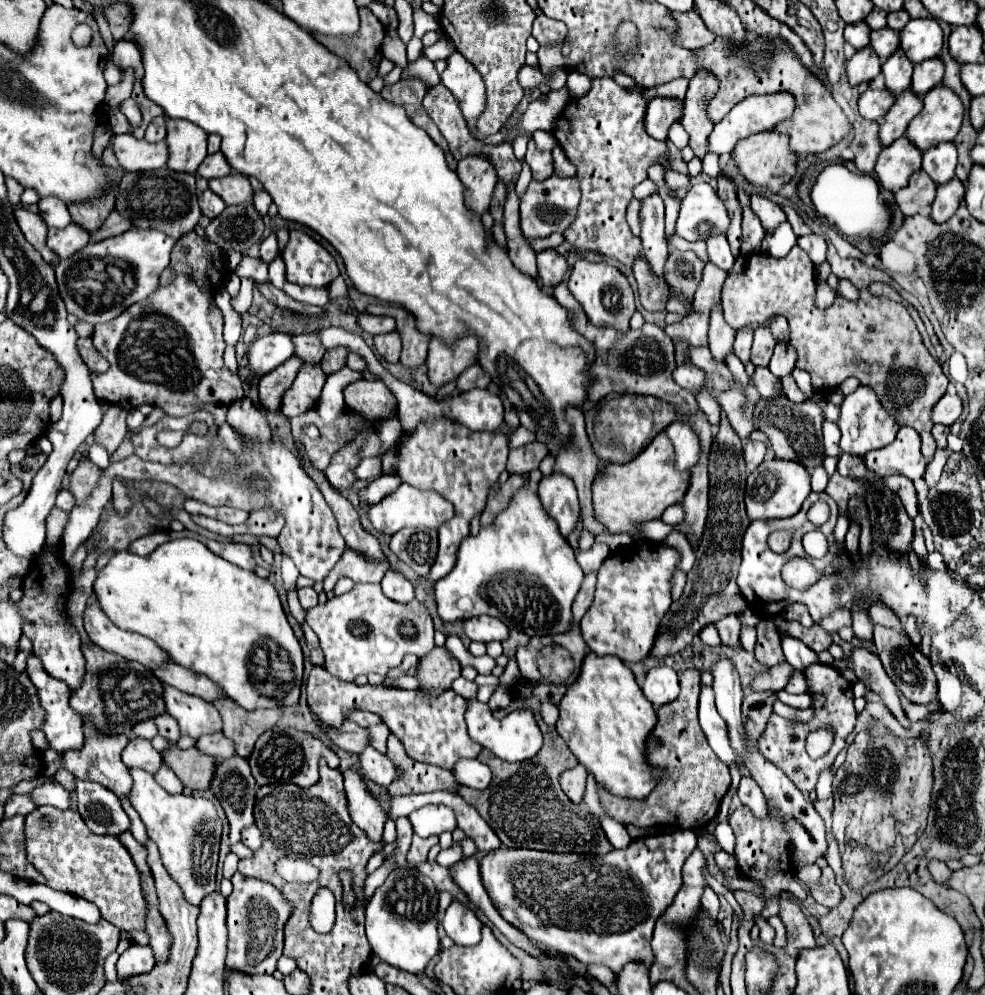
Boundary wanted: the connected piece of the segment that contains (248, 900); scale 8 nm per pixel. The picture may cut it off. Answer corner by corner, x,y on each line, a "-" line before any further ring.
240,872
232,878
234,890
226,898
228,908
228,958
226,968
230,972
242,972
248,976
254,974
272,974
276,970
278,958
282,956
284,946
284,924
292,914
290,904
282,894
268,882
256,878
246,878

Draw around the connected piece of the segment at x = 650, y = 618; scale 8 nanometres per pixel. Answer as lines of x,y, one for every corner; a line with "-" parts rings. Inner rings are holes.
642,544
628,548
630,558
610,556
602,564
596,596
580,622
582,638
592,652
598,656
618,656
622,662
640,662
650,654
654,634
658,632
658,620
672,604
670,576
678,562
678,552
664,544
652,544
654,552
646,552
645,555
644,548
636,550
637,546

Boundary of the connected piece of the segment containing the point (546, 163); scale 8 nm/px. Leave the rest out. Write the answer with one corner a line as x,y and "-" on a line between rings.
528,140
528,152
526,152
524,160
526,160
528,166
532,168
534,180
546,180
546,178
550,178
552,172
554,172
552,152
540,152
540,150
536,148
534,140

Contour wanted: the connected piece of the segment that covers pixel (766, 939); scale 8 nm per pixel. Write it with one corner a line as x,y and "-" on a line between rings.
760,916
756,918
756,924
760,926
760,940
764,944
772,944
774,942
774,930
768,926
768,922
764,922

